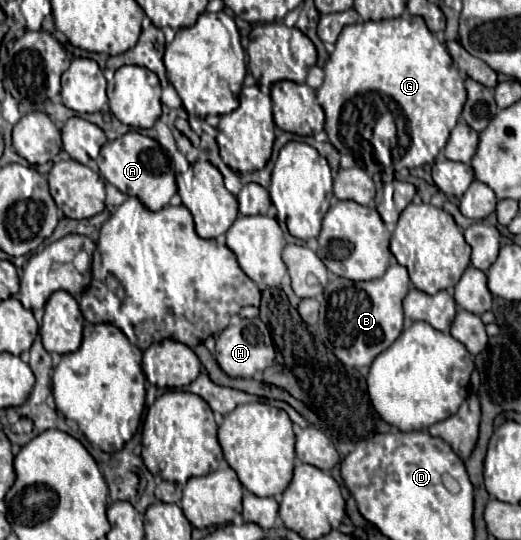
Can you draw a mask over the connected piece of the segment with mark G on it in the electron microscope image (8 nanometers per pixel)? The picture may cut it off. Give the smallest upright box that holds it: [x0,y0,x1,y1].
[316,16,466,174]

